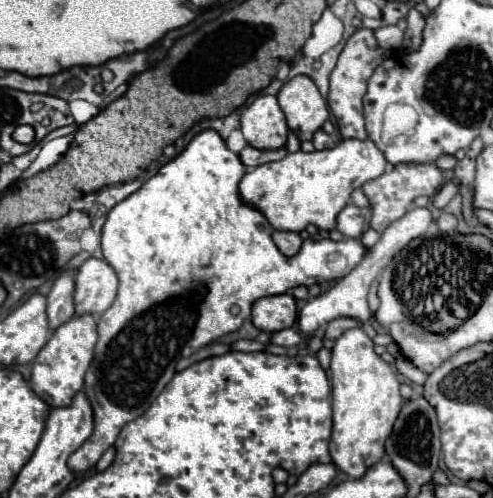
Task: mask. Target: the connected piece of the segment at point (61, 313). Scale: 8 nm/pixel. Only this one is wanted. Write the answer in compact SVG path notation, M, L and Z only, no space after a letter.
M62 272L62 276L54 282L52 292L48 294L48 324L50 330L58 328L58 324L64 324L74 316L74 302L72 302L72 292L74 292L74 274L76 272Z

